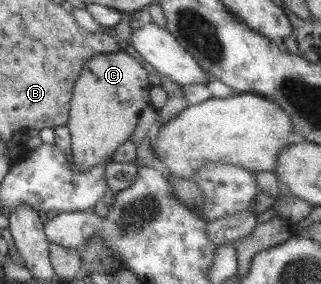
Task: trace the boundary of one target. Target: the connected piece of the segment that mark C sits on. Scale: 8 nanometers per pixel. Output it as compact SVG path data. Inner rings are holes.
M125 51L95 53L83 63L71 93L69 116L64 124L70 134L75 171L82 173L105 161L122 142L129 139L141 110L150 105L152 84L148 82L147 74L143 65Z

